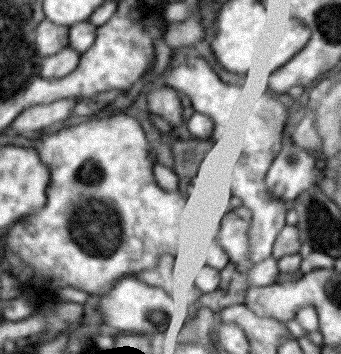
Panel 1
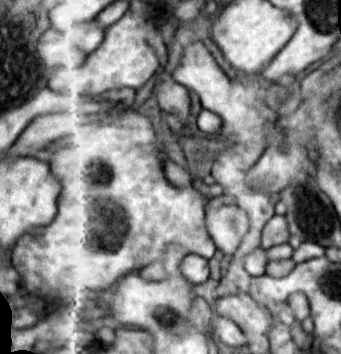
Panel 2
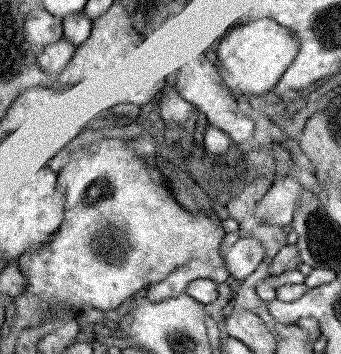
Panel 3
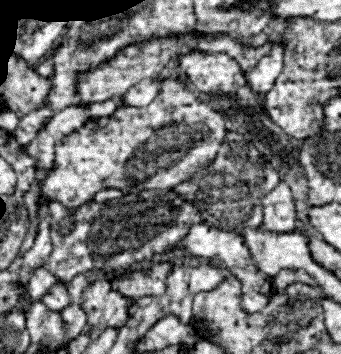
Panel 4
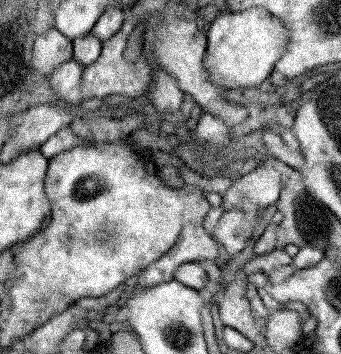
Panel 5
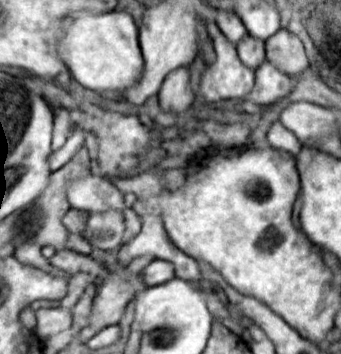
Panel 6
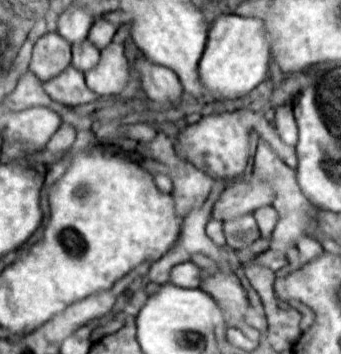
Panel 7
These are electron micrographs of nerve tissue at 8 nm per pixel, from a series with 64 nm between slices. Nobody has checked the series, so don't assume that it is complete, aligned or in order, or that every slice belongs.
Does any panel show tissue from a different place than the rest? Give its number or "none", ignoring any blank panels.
4

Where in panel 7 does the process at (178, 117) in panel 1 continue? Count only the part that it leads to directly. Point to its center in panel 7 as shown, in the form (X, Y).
(162, 84)

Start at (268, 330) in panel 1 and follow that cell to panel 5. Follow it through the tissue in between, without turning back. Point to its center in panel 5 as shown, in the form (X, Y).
(234, 310)

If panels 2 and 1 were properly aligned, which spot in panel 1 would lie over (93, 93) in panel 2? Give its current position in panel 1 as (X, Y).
(83, 96)

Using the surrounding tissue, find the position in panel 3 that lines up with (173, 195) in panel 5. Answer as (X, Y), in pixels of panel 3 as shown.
(185, 215)

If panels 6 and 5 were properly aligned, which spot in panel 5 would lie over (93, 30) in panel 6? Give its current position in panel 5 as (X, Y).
(247, 31)

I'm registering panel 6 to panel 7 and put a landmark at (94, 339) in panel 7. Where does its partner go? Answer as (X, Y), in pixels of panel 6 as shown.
(246, 337)

